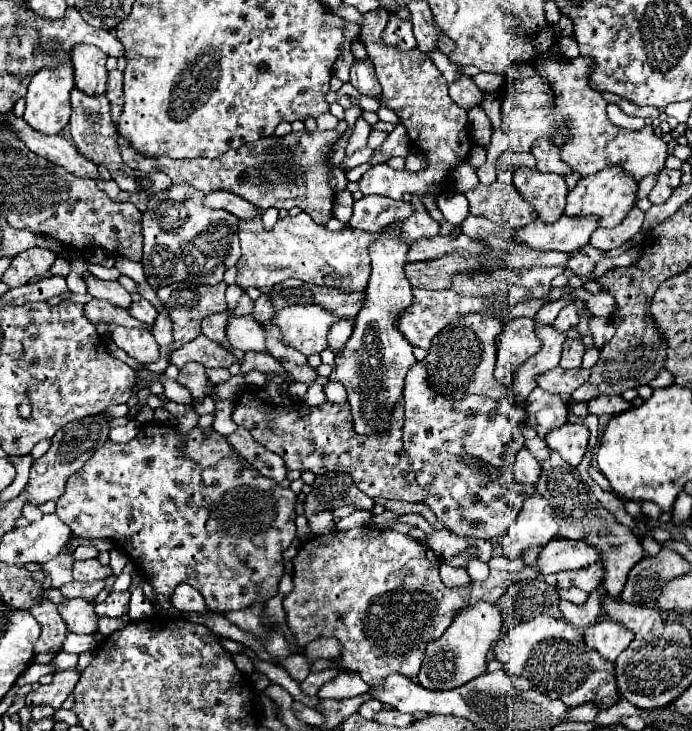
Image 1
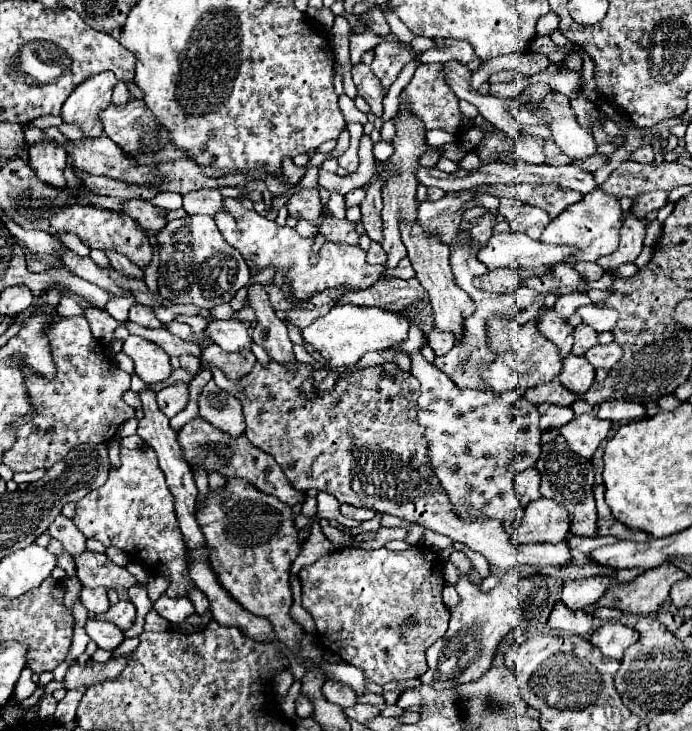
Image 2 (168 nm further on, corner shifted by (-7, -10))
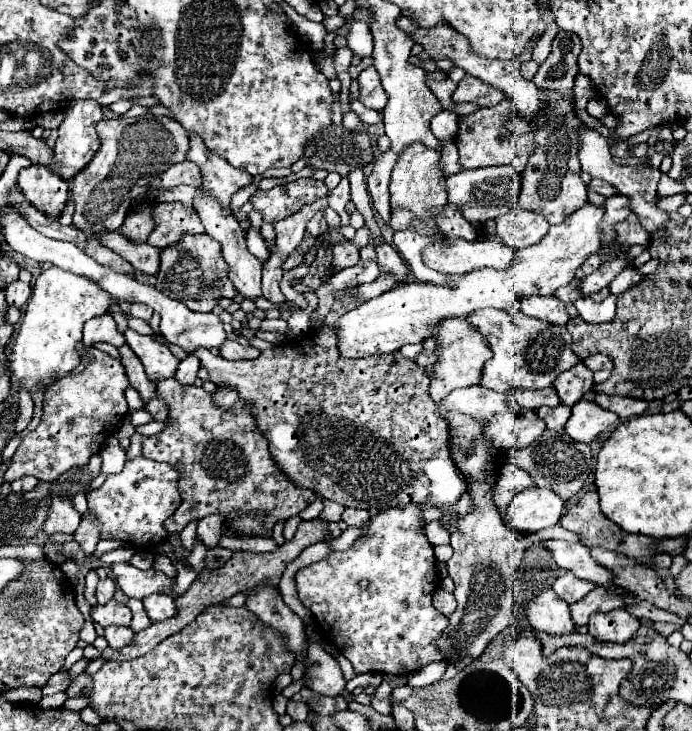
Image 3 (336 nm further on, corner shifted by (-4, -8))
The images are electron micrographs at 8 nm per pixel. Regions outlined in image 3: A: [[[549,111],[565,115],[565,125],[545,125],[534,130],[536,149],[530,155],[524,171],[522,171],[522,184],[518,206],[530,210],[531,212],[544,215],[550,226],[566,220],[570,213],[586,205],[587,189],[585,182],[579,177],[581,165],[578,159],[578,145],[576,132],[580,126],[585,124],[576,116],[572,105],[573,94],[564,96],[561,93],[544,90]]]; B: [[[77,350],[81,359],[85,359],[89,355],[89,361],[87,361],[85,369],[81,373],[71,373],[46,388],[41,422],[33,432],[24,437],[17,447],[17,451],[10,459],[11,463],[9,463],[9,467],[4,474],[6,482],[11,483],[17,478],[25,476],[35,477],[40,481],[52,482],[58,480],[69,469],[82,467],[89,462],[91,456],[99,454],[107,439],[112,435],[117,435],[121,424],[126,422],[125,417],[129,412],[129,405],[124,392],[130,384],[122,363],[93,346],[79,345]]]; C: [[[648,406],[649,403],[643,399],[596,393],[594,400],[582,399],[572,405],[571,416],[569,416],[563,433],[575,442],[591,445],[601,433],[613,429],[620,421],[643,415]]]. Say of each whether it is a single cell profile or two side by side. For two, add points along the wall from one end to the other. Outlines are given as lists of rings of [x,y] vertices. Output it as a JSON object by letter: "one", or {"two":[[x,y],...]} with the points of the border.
{"A":"one","B":"one","C":{"two":[[593,402],[596,402],[605,409],[611,410],[621,420]]}}

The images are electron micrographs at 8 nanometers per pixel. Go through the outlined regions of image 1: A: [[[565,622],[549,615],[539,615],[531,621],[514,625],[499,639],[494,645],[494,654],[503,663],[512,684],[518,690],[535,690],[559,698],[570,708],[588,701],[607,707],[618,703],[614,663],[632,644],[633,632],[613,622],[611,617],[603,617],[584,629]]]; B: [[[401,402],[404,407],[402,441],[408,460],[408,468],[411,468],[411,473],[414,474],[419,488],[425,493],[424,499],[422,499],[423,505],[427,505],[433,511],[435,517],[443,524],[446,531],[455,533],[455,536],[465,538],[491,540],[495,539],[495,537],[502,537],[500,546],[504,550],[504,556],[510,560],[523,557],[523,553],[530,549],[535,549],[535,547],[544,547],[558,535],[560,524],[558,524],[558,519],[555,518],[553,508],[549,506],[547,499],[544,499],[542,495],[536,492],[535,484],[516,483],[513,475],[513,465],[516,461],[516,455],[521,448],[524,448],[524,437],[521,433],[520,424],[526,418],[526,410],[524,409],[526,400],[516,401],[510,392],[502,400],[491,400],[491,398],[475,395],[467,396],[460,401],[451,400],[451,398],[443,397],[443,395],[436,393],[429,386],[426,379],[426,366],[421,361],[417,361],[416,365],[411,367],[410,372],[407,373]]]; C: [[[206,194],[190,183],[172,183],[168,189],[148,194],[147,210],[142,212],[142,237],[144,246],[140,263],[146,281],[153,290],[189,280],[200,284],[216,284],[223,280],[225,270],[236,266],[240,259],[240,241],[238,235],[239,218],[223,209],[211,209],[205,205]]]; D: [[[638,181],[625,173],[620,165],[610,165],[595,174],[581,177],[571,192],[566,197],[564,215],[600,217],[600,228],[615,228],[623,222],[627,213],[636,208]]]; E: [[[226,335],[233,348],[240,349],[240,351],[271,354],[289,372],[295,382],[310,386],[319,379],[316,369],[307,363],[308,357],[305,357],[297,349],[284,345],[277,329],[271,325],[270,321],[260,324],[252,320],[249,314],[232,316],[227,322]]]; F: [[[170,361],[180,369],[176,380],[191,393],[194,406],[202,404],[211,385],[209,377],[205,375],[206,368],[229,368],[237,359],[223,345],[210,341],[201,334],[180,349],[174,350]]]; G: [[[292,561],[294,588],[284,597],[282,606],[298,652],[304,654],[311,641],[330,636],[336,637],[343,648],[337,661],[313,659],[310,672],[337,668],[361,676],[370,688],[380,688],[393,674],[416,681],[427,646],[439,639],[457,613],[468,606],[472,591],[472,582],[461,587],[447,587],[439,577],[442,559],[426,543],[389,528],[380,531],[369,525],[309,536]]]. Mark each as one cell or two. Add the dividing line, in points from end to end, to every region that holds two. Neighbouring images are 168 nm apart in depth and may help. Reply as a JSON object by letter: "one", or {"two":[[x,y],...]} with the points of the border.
{"A":{"two":[[583,629],[583,642],[613,664]]},"B":{"two":[[535,493],[522,503],[518,515],[502,536]]},"C":"one","D":"one","E":{"two":[[262,324],[265,343],[270,353]]},"F":{"two":[[206,367],[196,361],[190,361],[180,370]]},"G":"one"}

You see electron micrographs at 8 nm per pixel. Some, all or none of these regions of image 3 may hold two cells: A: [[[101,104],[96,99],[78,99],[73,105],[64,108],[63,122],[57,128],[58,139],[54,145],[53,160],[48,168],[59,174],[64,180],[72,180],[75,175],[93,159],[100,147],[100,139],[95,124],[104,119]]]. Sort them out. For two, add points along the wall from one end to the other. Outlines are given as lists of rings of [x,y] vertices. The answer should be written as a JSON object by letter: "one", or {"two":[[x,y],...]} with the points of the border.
{"A":"one"}

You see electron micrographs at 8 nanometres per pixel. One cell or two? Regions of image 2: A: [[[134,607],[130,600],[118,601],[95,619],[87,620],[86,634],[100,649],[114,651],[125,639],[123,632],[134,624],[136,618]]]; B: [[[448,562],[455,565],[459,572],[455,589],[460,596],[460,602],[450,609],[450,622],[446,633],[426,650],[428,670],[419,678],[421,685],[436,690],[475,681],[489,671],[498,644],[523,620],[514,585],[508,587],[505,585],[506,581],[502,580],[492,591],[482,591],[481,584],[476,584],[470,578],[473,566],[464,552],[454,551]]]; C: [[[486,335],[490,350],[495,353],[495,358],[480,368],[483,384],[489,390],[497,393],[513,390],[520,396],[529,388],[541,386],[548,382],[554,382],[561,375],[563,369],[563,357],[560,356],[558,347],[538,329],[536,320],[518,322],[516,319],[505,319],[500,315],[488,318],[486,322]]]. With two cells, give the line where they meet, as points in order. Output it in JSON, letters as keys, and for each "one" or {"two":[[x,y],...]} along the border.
{"A":{"two":[[95,619],[112,622],[123,631]]},"B":"one","C":"one"}

